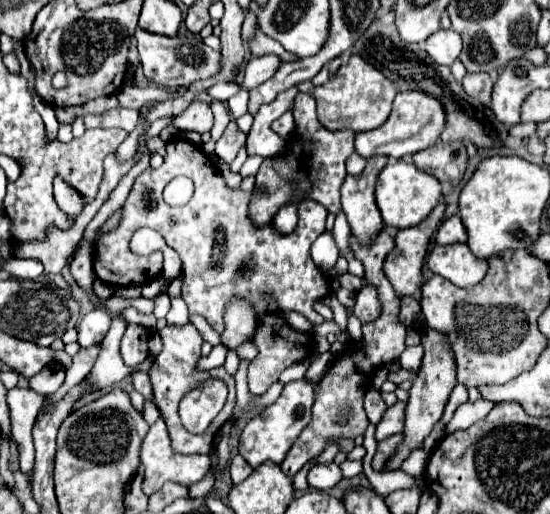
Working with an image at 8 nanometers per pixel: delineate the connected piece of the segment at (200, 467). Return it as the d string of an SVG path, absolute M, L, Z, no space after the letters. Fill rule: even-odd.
M154 426L150 428L150 434L144 438L144 444L142 444L142 464L146 468L142 490L148 496L154 494L156 490L160 490L162 484L168 482L168 480L190 486L190 484L200 482L210 472L210 456L202 456L202 454L180 454L180 452L176 452L168 444L168 434L164 434L164 436L162 434L156 434L154 436Z

